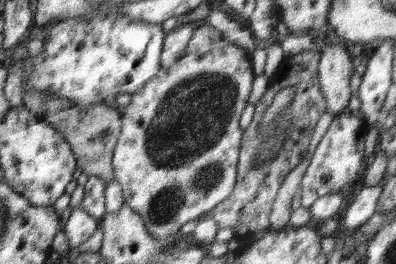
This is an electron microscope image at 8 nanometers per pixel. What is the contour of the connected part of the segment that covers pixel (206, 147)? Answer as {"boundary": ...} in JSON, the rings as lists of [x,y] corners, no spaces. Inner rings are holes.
{"boundary":[[[206,21],[198,22],[195,24],[195,31],[192,34],[191,41],[188,42],[186,55],[174,62],[170,67],[160,69],[154,78],[144,84],[142,90],[131,94],[128,105],[120,108],[122,127],[112,158],[114,178],[121,183],[126,201],[125,205],[128,205],[130,209],[141,216],[146,231],[150,233],[150,237],[154,241],[162,244],[171,240],[184,224],[191,221],[191,219],[202,218],[204,214],[215,210],[216,206],[226,201],[232,194],[237,180],[237,163],[243,136],[243,129],[239,126],[239,119],[242,119],[244,107],[248,103],[252,103],[252,91],[256,91],[256,85],[254,85],[256,76],[252,54],[250,51],[245,50],[244,47],[234,45],[232,39],[228,39],[228,35],[224,35],[224,31],[216,30],[216,27],[211,26]]]}

